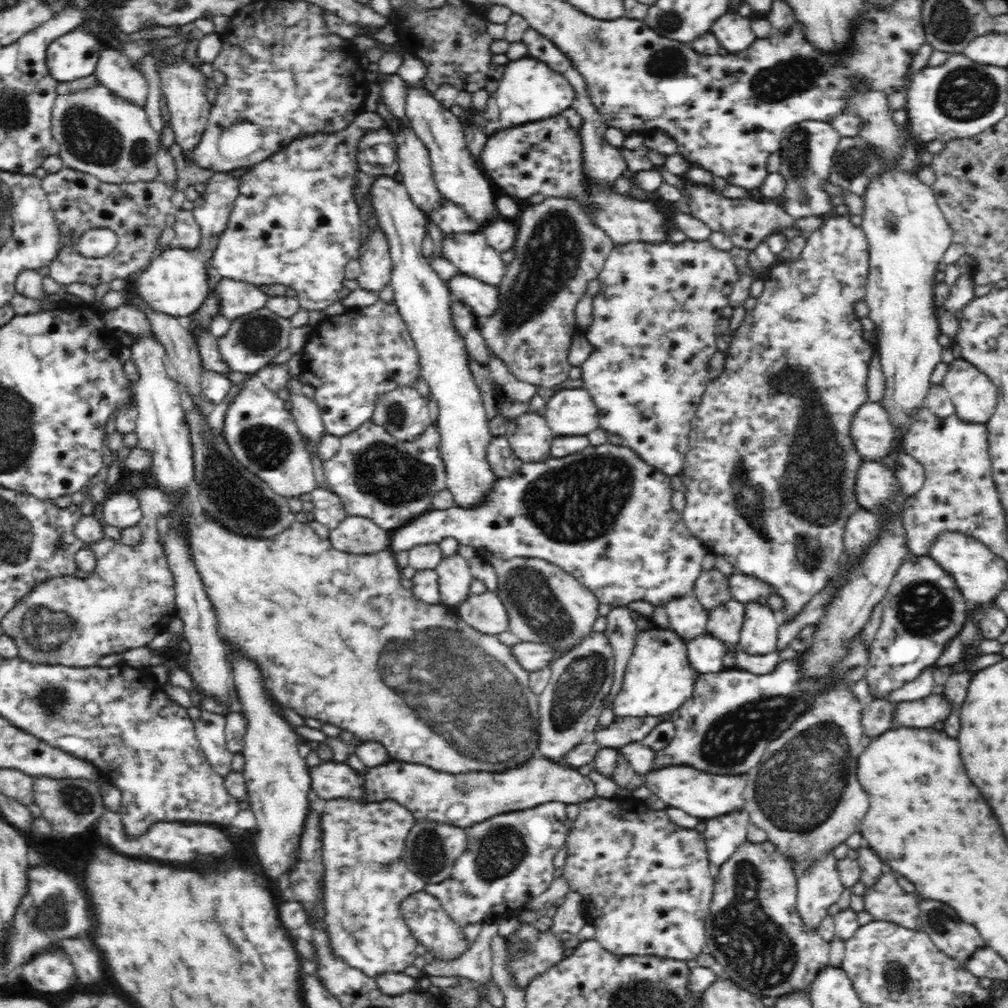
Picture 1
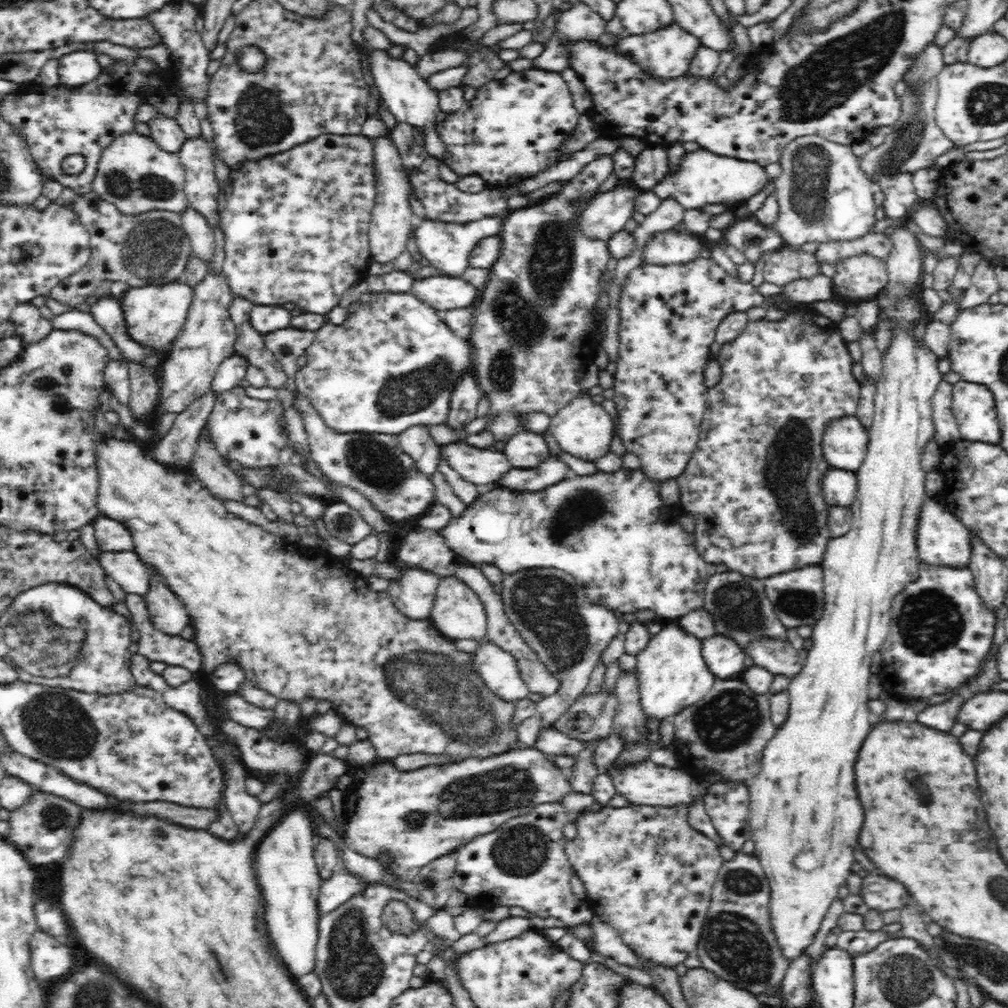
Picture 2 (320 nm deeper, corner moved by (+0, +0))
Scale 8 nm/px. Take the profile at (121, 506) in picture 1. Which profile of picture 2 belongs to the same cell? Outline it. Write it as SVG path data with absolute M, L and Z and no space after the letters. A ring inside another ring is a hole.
M99 515L94 518L92 525L95 529L98 550L121 551L122 549L134 549L134 538L121 520Z

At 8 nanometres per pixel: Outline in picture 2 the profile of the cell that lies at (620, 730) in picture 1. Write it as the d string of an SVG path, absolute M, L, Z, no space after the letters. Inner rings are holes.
M544 728L534 747L548 756L571 756L574 757L584 750L588 750L593 746L594 741L590 740L574 740L569 738L567 734L556 729Z

